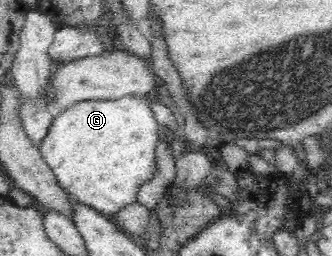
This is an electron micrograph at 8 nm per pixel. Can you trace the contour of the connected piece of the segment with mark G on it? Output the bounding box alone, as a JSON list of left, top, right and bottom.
[39,95,160,215]

